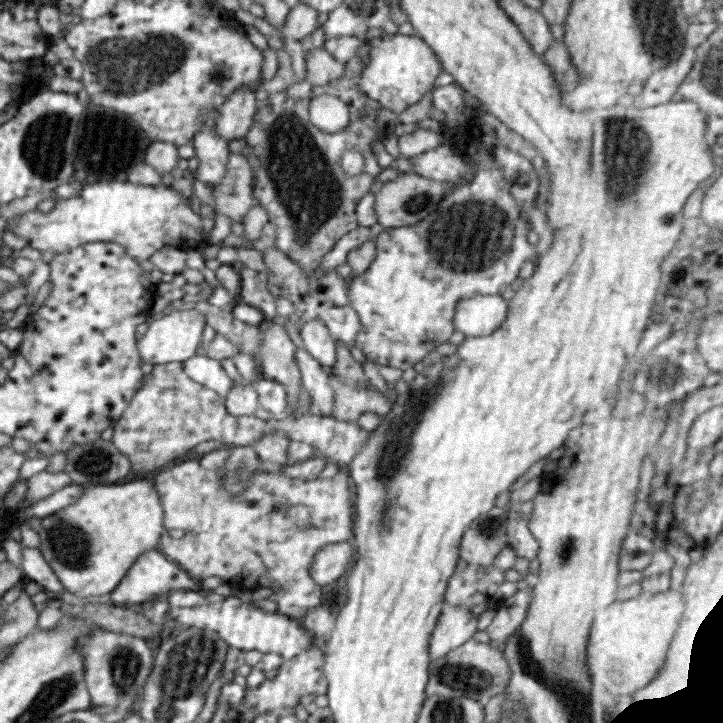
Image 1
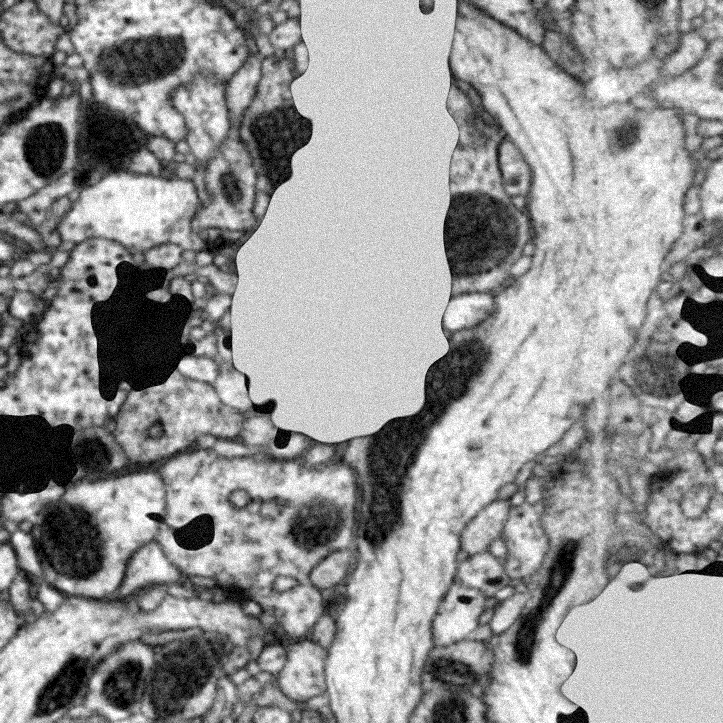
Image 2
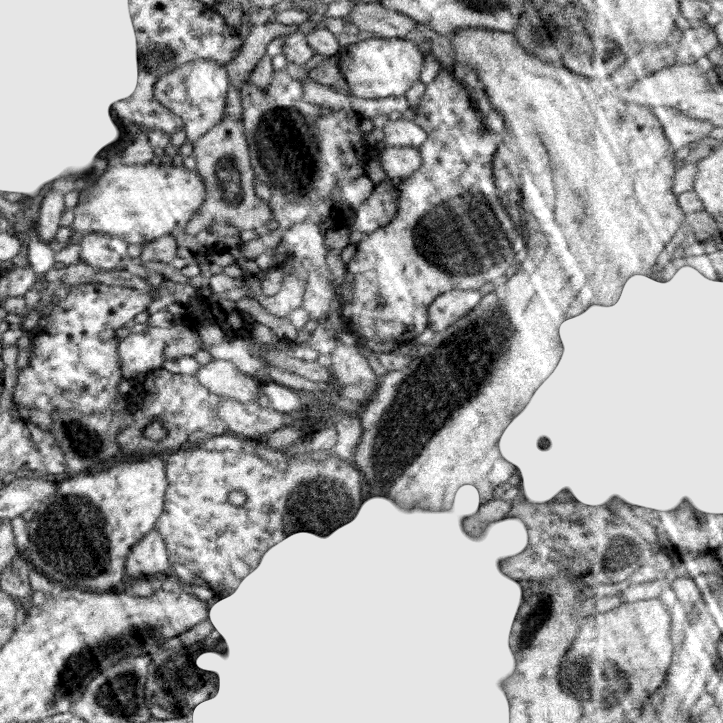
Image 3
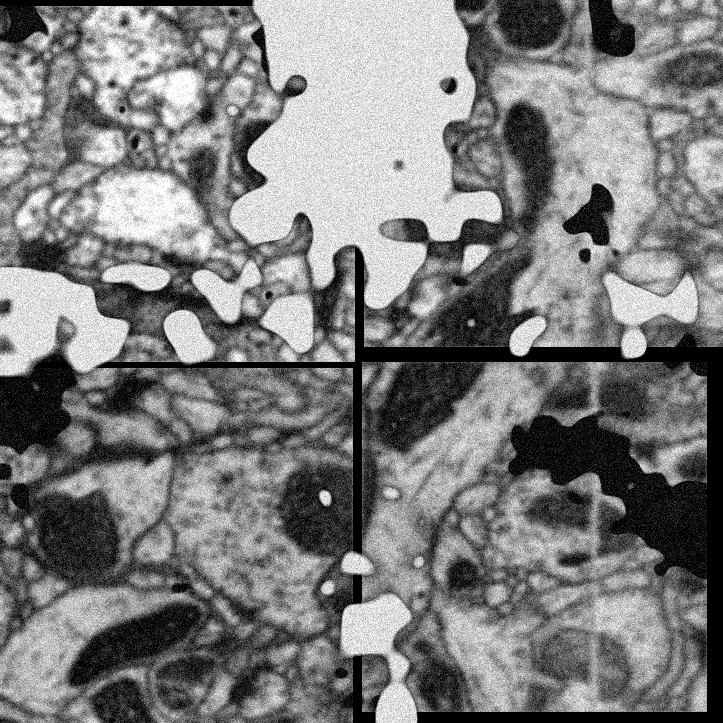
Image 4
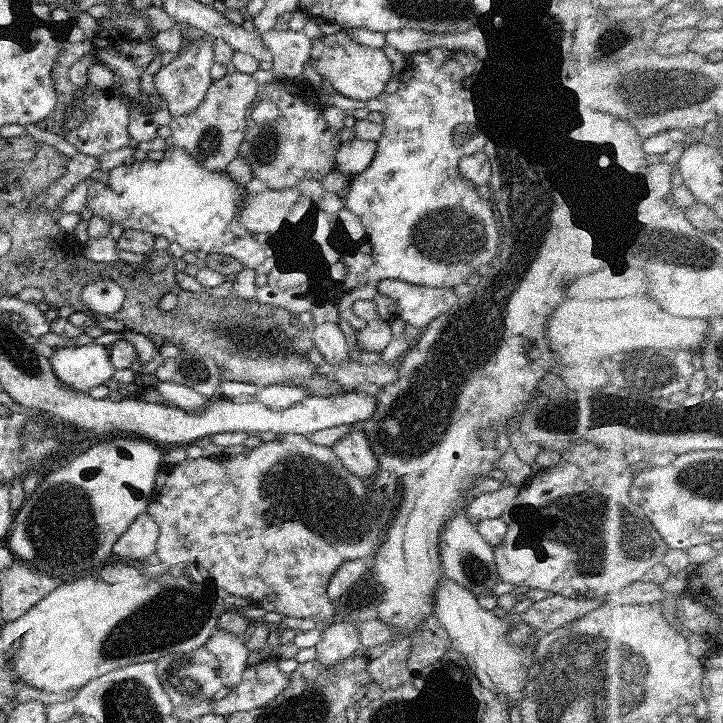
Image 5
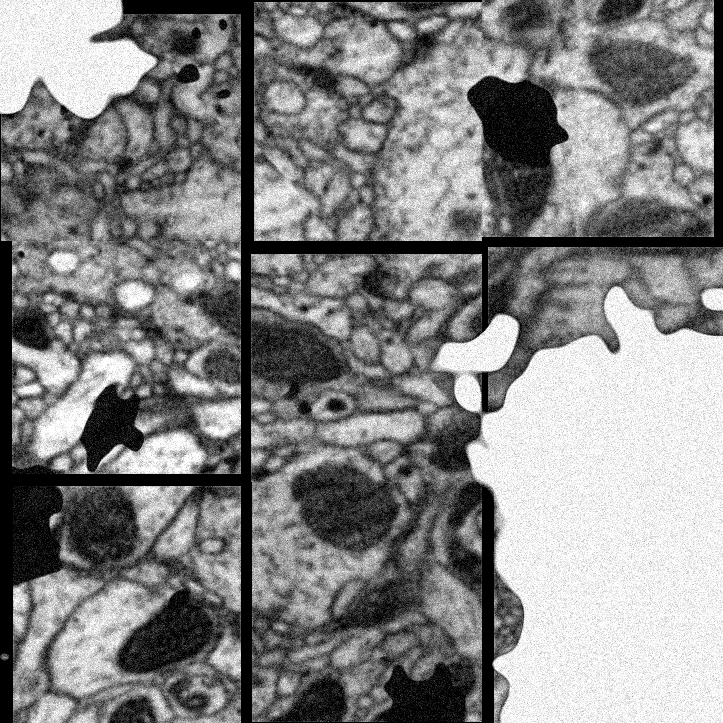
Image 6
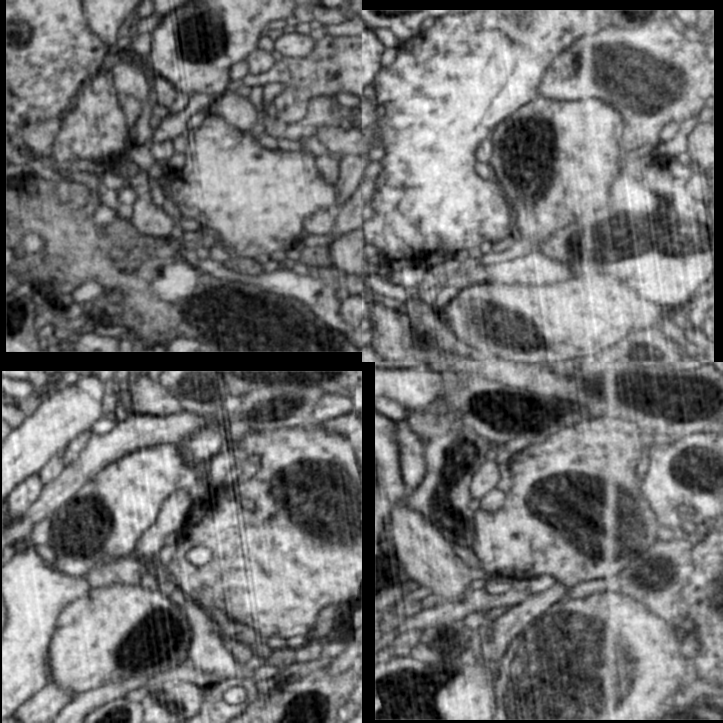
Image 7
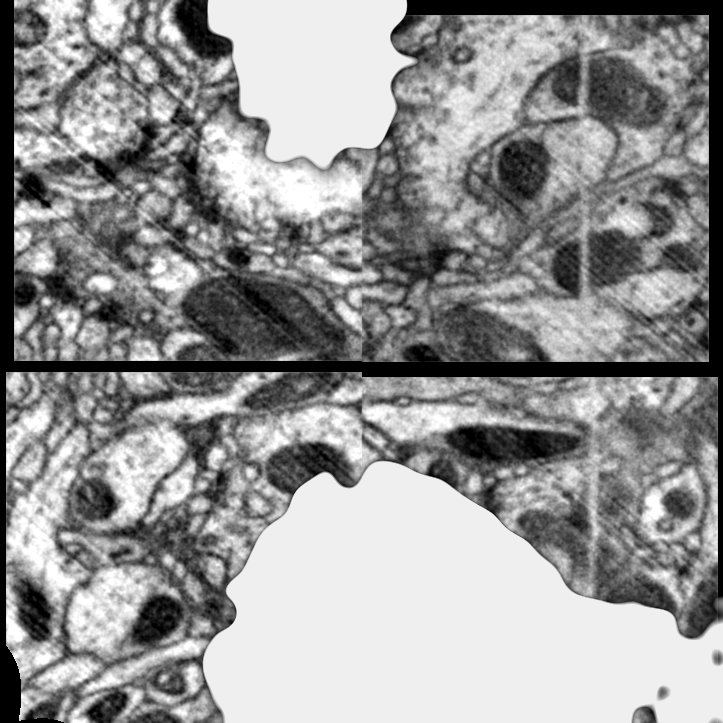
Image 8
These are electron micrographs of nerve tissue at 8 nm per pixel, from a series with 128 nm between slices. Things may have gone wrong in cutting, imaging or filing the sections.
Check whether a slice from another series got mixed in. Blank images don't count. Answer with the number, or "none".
none

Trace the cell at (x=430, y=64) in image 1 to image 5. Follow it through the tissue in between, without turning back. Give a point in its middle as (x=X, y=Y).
(x=363, y=73)

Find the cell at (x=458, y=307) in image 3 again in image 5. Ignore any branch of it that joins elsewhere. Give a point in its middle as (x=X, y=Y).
(x=419, y=306)

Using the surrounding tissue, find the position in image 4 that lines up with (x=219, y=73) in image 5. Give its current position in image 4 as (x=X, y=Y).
(x=214, y=79)

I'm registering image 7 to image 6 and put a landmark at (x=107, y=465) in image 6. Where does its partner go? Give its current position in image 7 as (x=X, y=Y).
(x=88, y=486)

